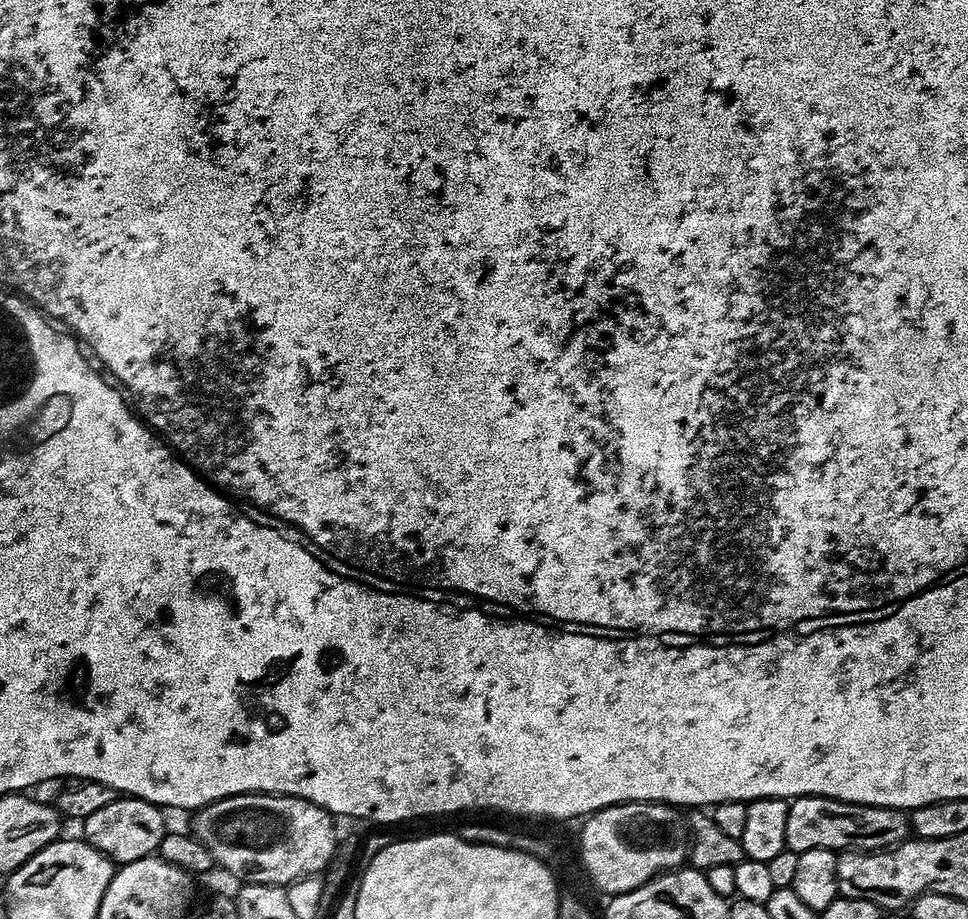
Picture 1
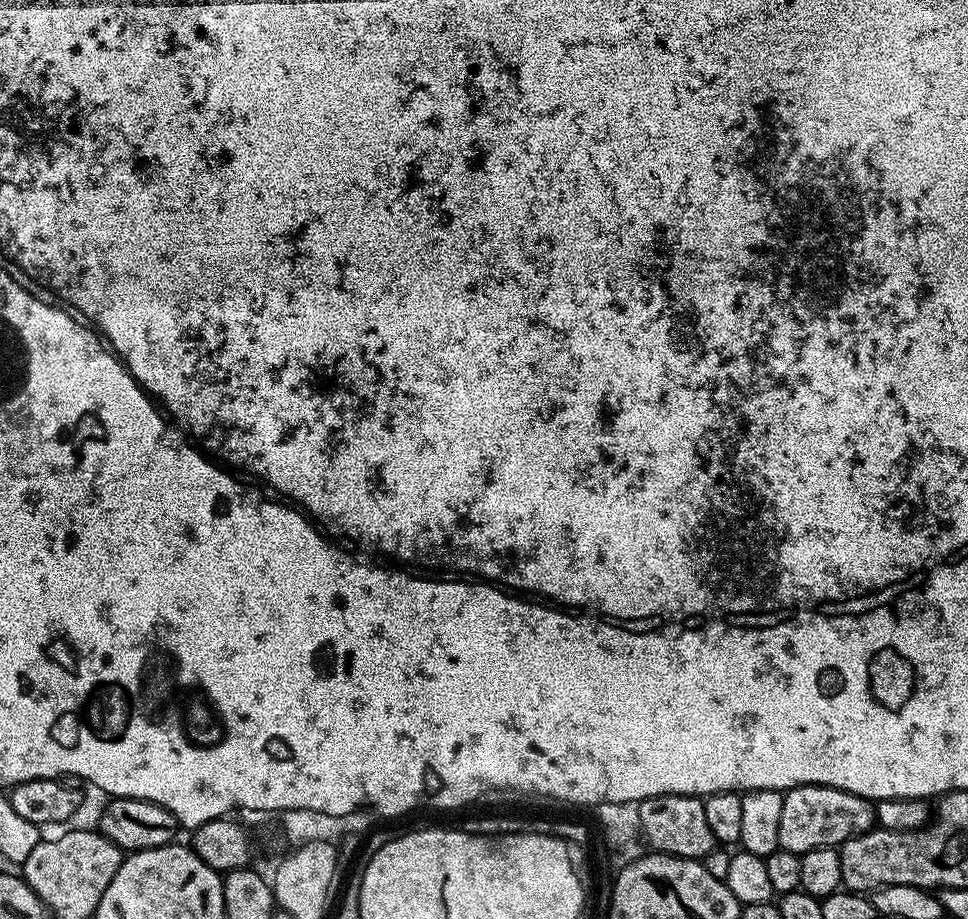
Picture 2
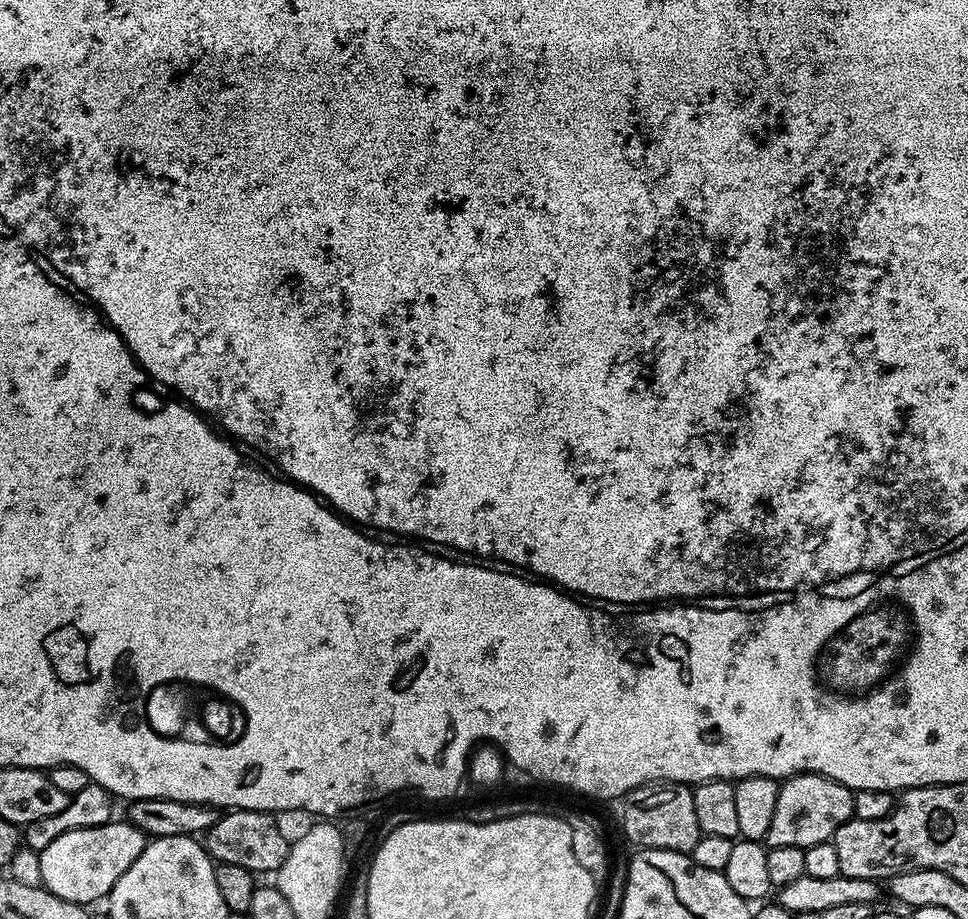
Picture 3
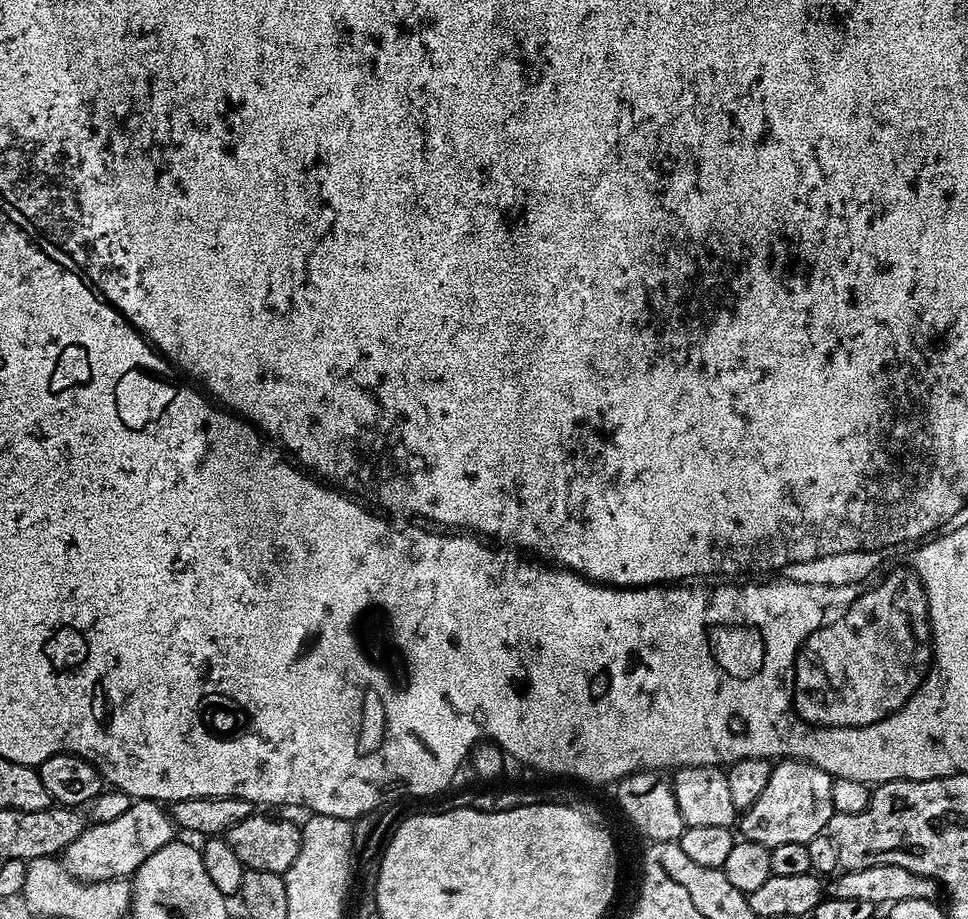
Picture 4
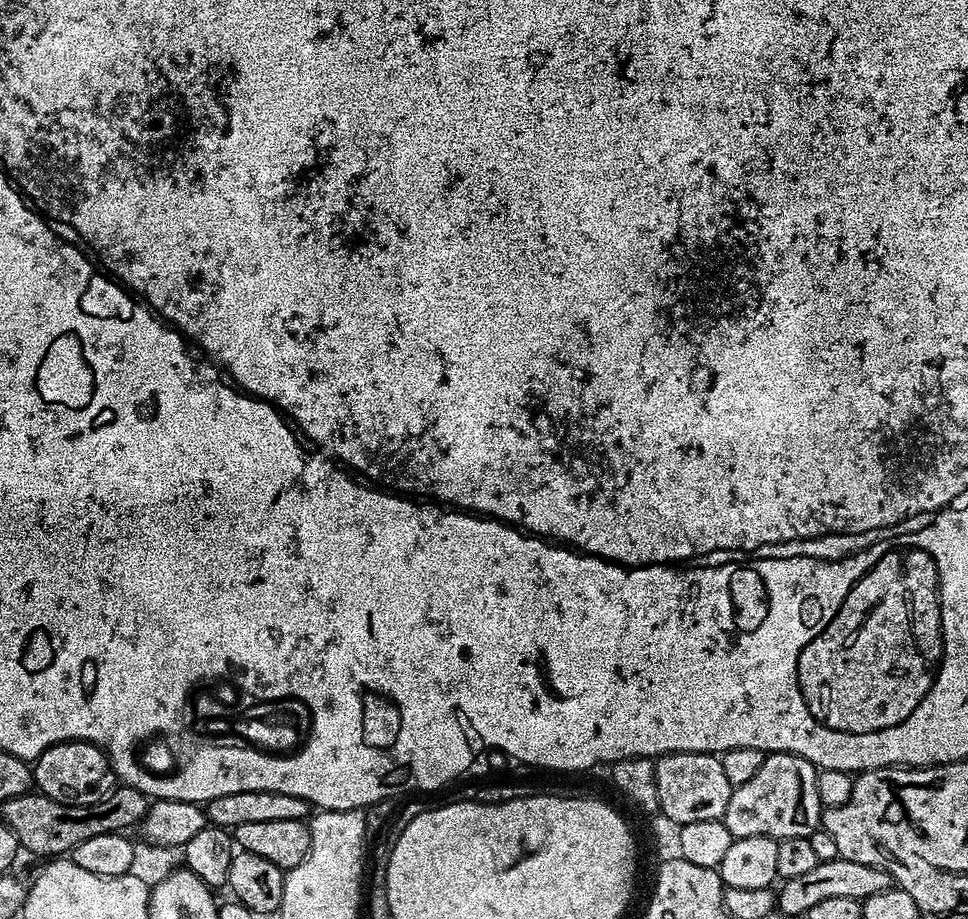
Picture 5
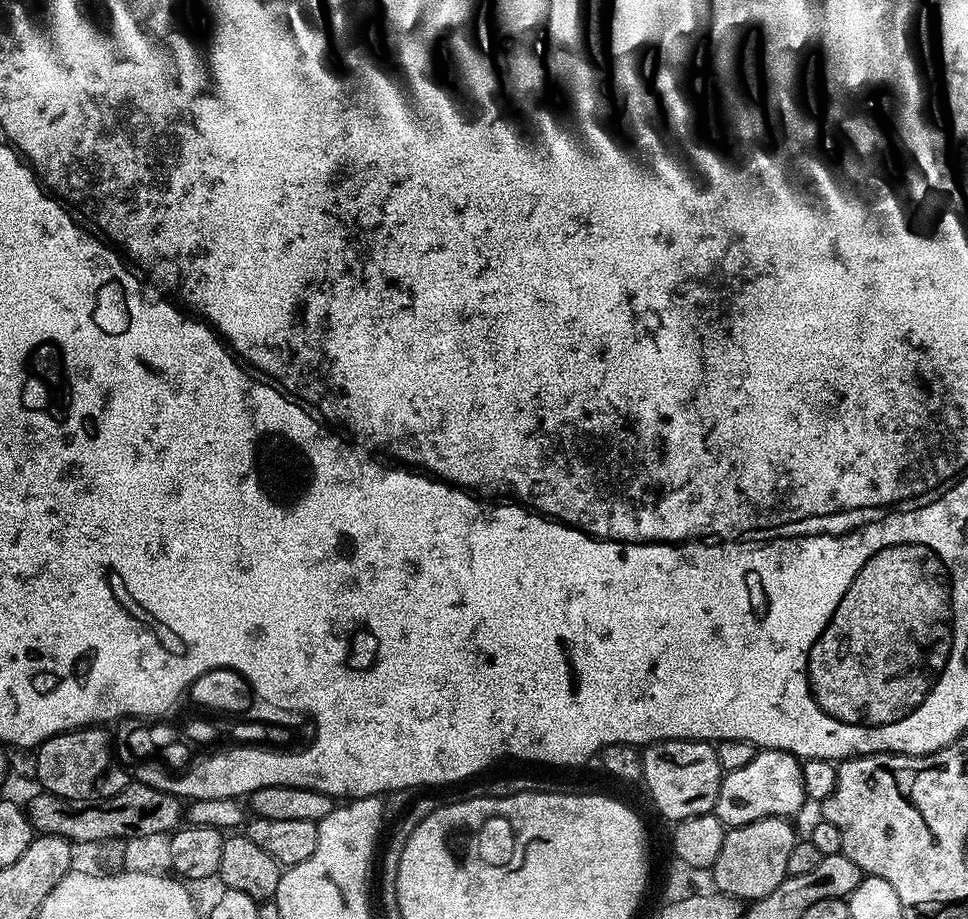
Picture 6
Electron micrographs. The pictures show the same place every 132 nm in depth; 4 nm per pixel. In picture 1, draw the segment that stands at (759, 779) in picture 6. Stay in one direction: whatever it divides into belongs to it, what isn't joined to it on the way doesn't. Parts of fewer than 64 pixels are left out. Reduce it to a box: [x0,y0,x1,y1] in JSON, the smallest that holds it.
[786,796,910,852]

